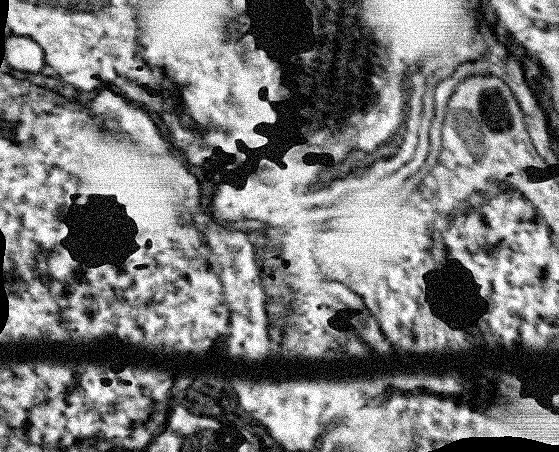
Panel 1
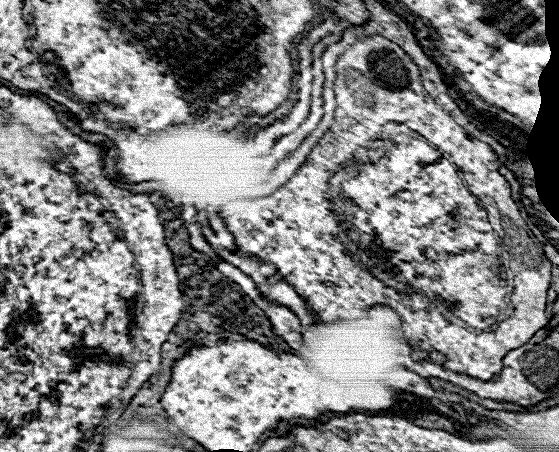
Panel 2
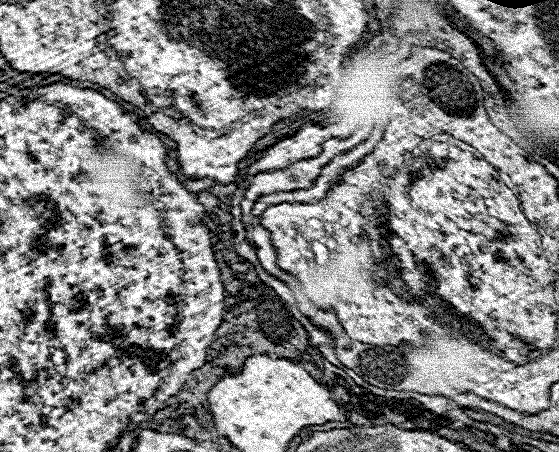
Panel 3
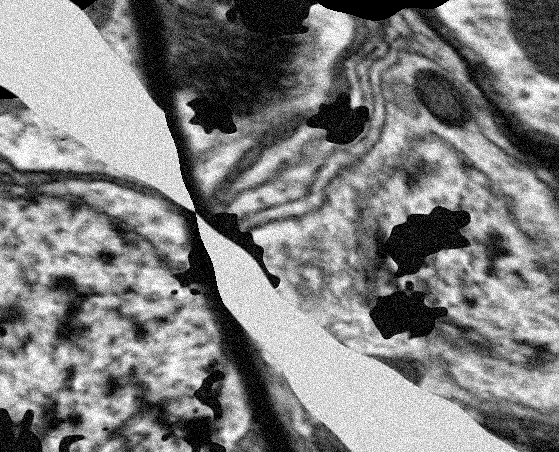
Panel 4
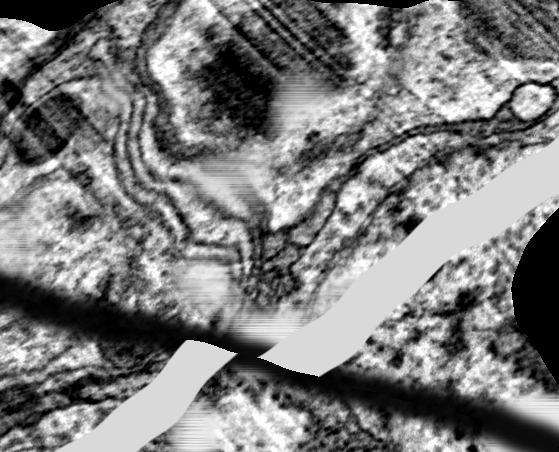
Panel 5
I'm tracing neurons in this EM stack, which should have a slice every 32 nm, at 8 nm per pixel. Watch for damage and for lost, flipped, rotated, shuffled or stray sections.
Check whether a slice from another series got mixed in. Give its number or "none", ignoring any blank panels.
none

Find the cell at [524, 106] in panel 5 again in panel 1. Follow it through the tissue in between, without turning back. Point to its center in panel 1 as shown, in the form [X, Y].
[23, 53]

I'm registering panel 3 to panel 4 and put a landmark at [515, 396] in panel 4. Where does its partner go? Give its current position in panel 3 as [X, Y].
[499, 400]

